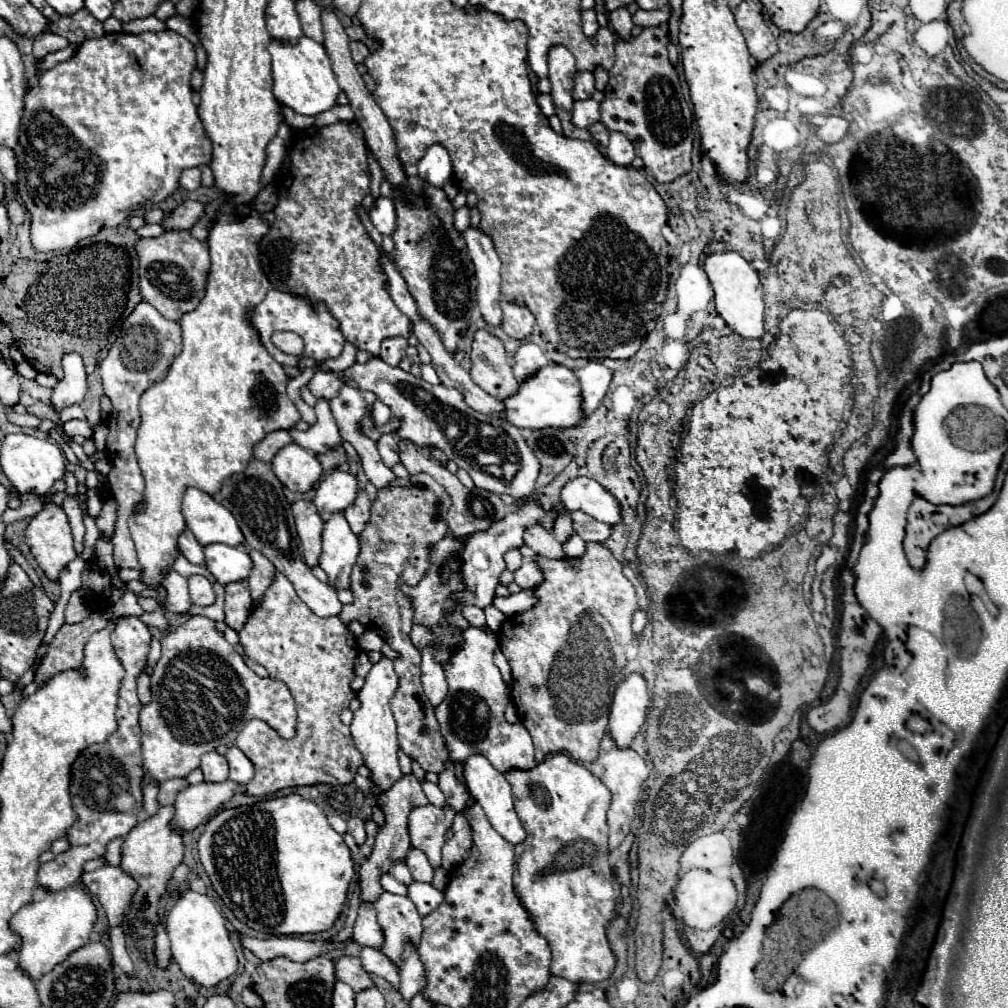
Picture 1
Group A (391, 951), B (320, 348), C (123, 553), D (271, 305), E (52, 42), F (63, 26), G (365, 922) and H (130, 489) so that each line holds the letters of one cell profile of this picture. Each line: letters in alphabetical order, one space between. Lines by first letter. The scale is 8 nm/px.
A
B D
C H
E
F
G

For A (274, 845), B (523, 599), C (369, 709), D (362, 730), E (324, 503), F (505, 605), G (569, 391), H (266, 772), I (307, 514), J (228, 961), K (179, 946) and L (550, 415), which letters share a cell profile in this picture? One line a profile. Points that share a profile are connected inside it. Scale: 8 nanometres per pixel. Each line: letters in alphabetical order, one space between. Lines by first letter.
A
B F
C D
E
G L
H
I
J K

